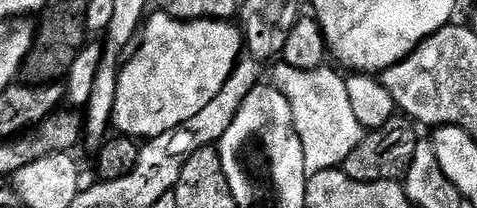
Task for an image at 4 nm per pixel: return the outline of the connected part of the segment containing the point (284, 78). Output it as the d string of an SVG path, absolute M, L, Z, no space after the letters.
M275 63L272 84L288 100L292 110L292 122L304 150L304 166L307 173L328 172L337 169L360 146L364 129L352 111L348 98L346 76L333 72L330 66L316 70L298 70L296 66Z

